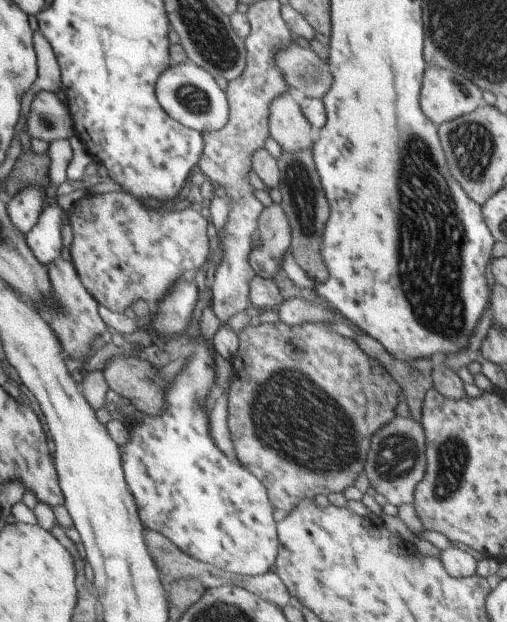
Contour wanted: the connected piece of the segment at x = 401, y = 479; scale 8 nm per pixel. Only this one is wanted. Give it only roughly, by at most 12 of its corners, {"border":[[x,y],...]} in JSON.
{"border":[[395,416],[371,436],[369,487],[413,505],[425,471],[422,425]]}

